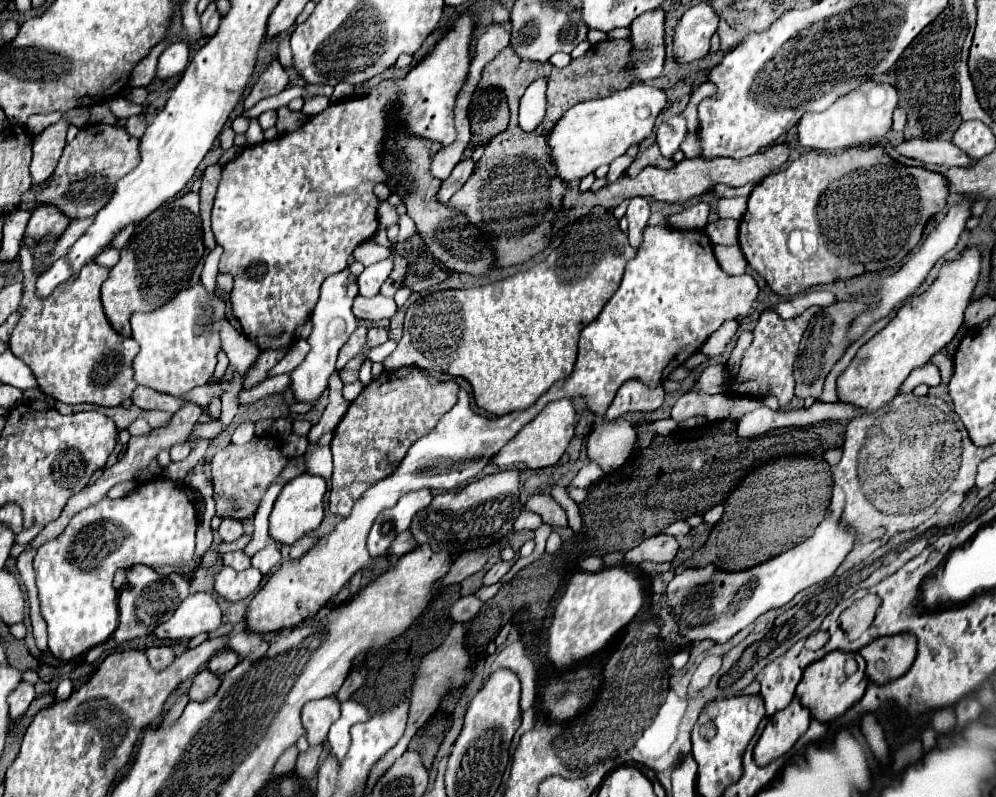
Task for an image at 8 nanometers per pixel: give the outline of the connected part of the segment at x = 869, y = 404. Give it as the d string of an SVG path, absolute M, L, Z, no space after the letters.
M968 248L956 260L948 262L928 292L906 304L882 332L856 352L850 366L836 380L838 400L862 408L864 414L872 414L890 404L898 396L898 390L910 372L924 366L956 336L978 276L980 252L976 248Z

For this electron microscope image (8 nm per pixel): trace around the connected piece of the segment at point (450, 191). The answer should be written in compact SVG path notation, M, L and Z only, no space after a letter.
M472 158L462 160L462 162L454 168L454 172L450 174L450 178L442 182L442 188L440 188L440 192L438 192L438 200L448 202L448 200L466 184L466 180L470 178L472 170L474 170L474 160L472 160Z

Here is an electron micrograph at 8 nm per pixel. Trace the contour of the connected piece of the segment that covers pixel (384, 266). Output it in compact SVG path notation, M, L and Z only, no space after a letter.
M392 254L382 260L376 262L372 266L366 266L366 270L358 276L358 286L360 286L360 296L376 296L380 292L380 286L386 282L386 278L390 276L394 268L394 258Z

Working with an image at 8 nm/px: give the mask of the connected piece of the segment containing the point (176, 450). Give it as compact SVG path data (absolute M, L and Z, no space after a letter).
M184 442L184 444L180 444L180 446L172 446L172 448L170 448L170 460L172 460L172 462L180 462L180 460L184 460L190 452L192 452L192 446L190 446L188 442Z

